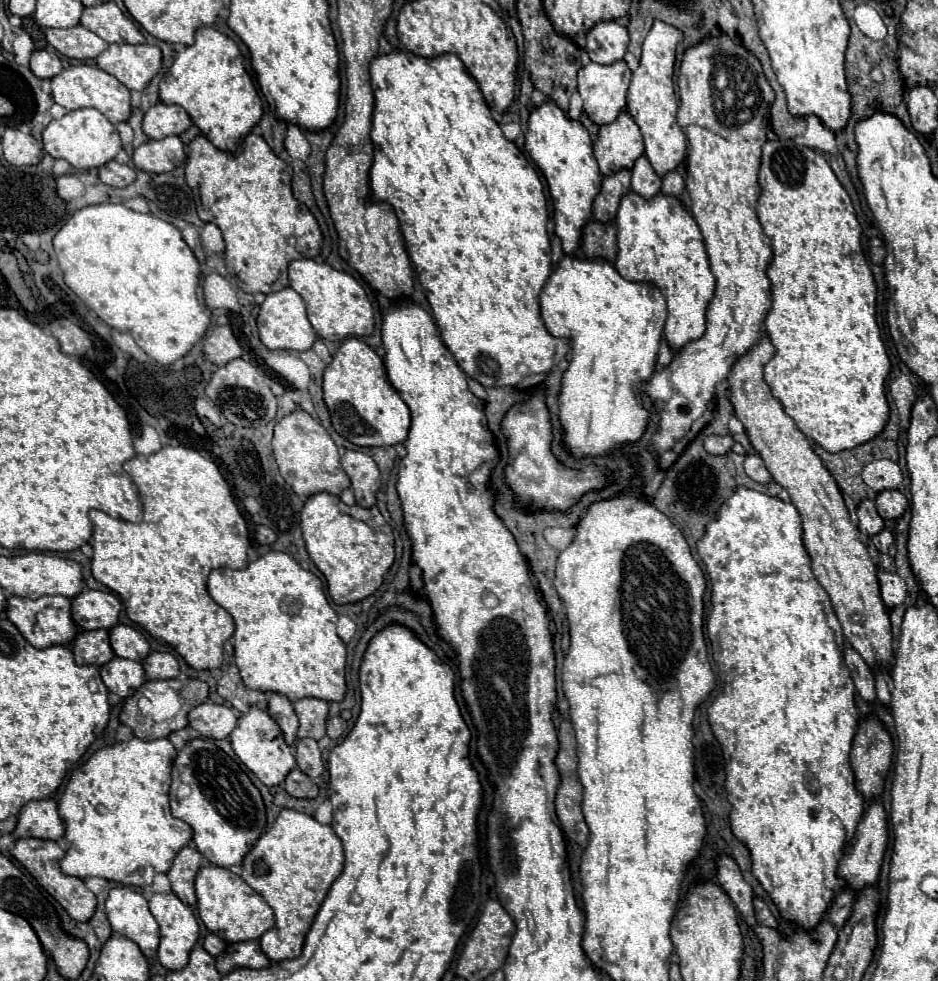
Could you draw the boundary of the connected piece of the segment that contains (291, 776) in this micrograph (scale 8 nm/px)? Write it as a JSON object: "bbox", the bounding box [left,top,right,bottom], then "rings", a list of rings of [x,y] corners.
{"bbox":[285,768,319,798],"rings":[[[293,768],[287,774],[285,790],[289,796],[295,796],[295,798],[315,798],[319,792],[317,784],[309,776],[305,776],[299,768]]]}

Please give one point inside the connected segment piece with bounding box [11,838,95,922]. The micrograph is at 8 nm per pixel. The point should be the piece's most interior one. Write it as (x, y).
(41, 857)

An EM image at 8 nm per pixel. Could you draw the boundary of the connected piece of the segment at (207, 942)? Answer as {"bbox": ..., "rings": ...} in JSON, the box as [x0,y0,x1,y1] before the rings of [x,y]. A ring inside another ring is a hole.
{"bbox":[203,934,225,956],"rings":[[[207,934],[205,940],[203,940],[203,948],[205,948],[211,956],[217,956],[217,954],[223,952],[225,942],[223,942],[219,936],[215,936],[215,934]]]}

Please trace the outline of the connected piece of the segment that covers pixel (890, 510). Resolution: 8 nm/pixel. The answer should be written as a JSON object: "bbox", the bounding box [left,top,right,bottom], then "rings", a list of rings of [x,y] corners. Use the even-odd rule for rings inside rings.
{"bbox":[877,490,909,520],"rings":[[[883,490],[877,496],[877,512],[883,520],[899,518],[907,510],[909,502],[899,490]]]}

